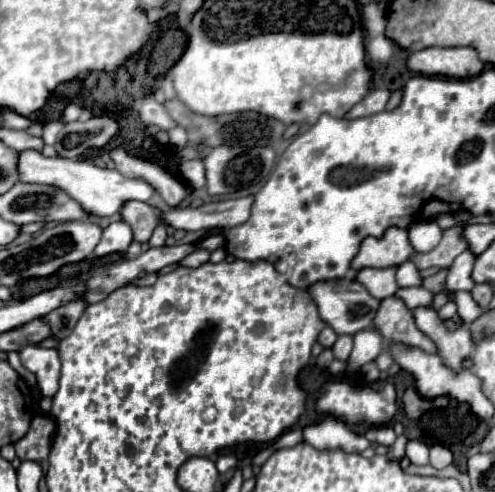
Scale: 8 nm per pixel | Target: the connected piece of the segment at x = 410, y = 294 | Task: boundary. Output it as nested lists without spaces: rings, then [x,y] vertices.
[[[423,285],[419,287],[405,287],[405,289],[399,289],[395,293],[395,297],[399,297],[407,309],[417,309],[417,307],[433,307],[433,293],[429,289],[425,289]]]

